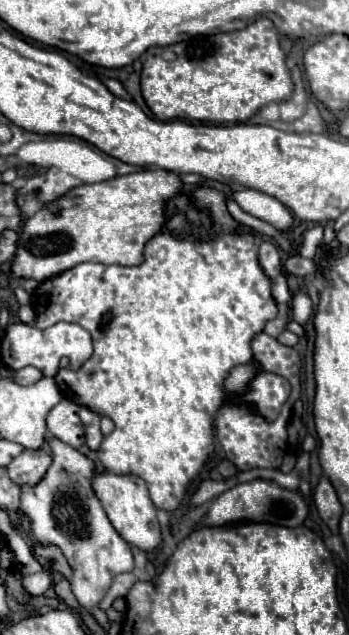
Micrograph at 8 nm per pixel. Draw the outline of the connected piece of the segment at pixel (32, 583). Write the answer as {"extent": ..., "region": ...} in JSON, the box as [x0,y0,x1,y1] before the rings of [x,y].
{"extent":[22,570,52,596],"region":[[[42,570],[40,574],[22,576],[22,586],[30,596],[42,596],[50,588],[50,584],[52,584],[52,574],[48,570]]]}

